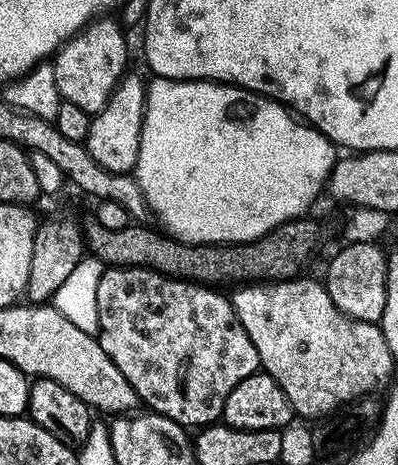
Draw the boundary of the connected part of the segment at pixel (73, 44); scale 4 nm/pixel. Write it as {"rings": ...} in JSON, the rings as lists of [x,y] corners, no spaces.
{"rings":[[[98,19],[88,25],[78,37],[71,38],[63,46],[52,62],[62,102],[75,103],[75,107],[80,107],[90,115],[103,112],[113,93],[130,72],[126,30],[120,20],[109,20],[113,19]]]}

